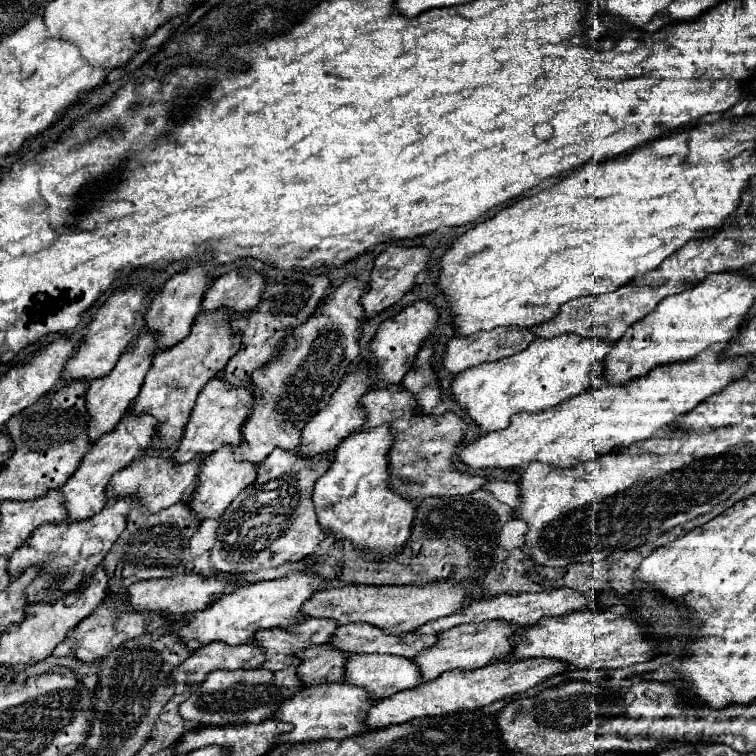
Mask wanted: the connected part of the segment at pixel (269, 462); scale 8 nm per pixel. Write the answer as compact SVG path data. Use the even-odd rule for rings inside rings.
M275 448L261 464L253 484L239 492L231 506L223 512L215 546L211 548L211 564L223 574L245 574L257 568L273 568L289 560L303 560L313 554L325 532L315 516L311 492L315 480L327 472L335 452L319 456L299 456L297 450Z

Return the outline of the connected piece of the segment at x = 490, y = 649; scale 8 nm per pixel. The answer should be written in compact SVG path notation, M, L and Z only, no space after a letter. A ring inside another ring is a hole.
M491 620L491 622L469 622L469 624L461 624L455 626L451 630L445 630L439 634L439 642L421 652L419 656L413 658L415 664L419 664L421 674L425 680L433 680L439 674L447 672L447 670L477 670L483 668L485 664L493 662L493 660L503 660L507 658L511 652L511 636L519 630L519 626L507 624L503 620Z

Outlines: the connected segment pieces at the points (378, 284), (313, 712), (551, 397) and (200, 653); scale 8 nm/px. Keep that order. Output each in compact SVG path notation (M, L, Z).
M389 244L387 250L383 250L377 258L375 258L375 266L371 272L371 292L363 296L363 308L365 308L365 316L373 318L375 314L379 314L381 310L393 306L395 302L399 302L409 290L415 288L415 276L423 270L427 270L431 258L431 250L425 246L397 246L397 244Z
M319 684L315 688L303 688L299 694L295 694L291 700L287 700L273 718L291 722L295 728L293 732L287 732L279 736L279 742L307 742L307 740L321 740L321 738L335 738L343 740L355 734L365 734L371 730L365 722L369 708L377 700L371 698L365 688L353 686L353 684Z
M575 334L555 336L551 340L535 338L525 350L495 362L485 362L463 370L451 384L455 400L467 408L467 414L481 426L481 432L493 432L507 428L511 416L519 412L537 414L547 408L553 408L595 384L599 388L599 372L603 372L603 356L611 352L615 344L587 340Z
M211 642L197 648L183 664L179 664L171 676L175 682L199 684L213 670L239 670L239 668L261 668L263 652L255 644L227 646L223 642Z

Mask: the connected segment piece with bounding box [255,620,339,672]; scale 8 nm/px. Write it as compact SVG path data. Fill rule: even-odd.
M305 620L291 630L259 630L255 634L255 642L267 652L263 668L277 672L291 664L299 664L297 652L313 644L327 644L327 640L331 640L331 632L335 632L337 626L339 624L335 624L335 620Z

